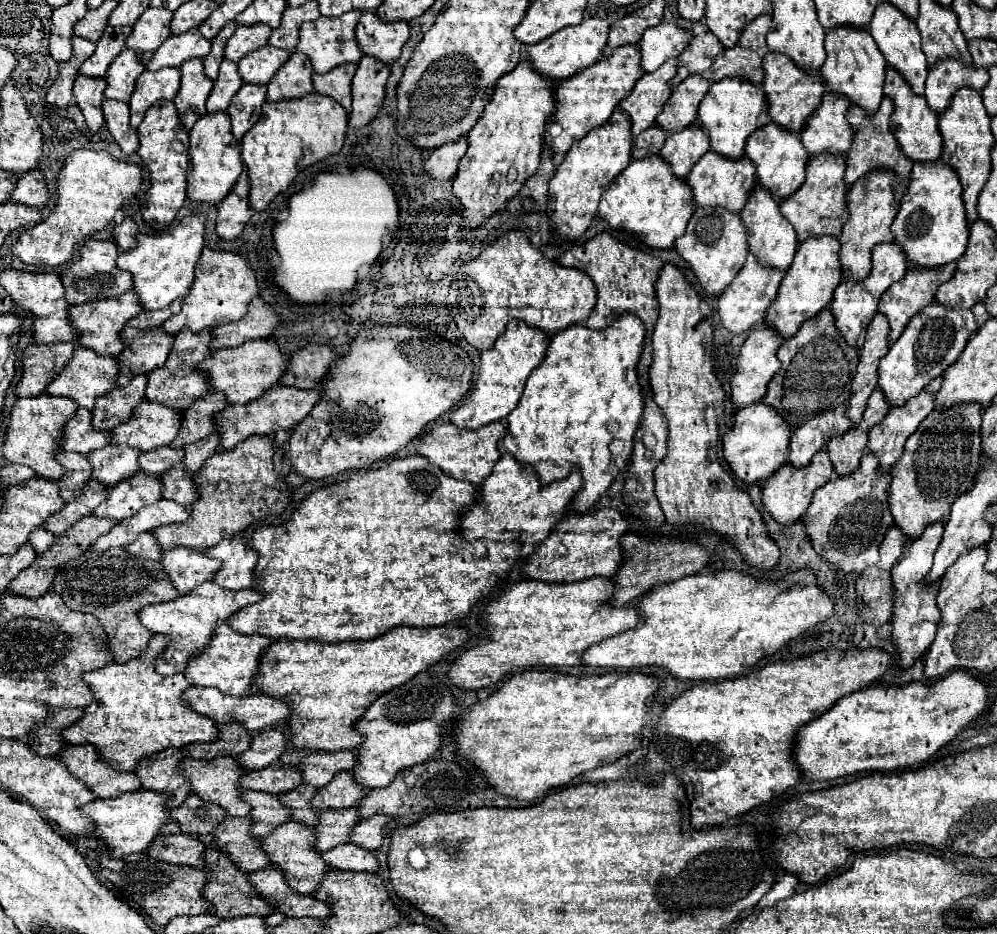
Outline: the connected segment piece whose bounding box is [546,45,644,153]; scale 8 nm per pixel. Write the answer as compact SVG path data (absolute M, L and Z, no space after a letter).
M626 45L614 51L612 57L596 61L596 65L590 65L588 69L582 69L580 73L558 81L556 85L556 113L546 125L546 145L554 149L554 153L568 153L574 141L584 139L590 131L604 125L614 107L628 97L636 81L644 75L640 67L642 51L638 45Z

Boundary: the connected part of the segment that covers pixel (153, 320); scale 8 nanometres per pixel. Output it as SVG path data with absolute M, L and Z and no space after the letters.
M160 309L160 311L144 311L138 317L130 319L128 325L136 327L136 329L150 329L150 327L162 327L164 321L168 321L172 317L172 309Z

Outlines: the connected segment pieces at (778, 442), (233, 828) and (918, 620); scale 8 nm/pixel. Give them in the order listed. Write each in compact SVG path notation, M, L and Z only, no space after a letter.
M756 401L740 409L734 417L734 427L724 435L724 459L730 463L736 477L742 481L764 481L776 469L780 469L790 455L790 425L782 413L764 401Z
M228 817L214 833L216 845L224 853L228 853L240 865L240 869L248 873L266 869L270 865L268 855L262 851L260 841L250 835L250 829L252 829L250 817Z
M938 523L928 525L922 537L912 541L908 549L904 549L904 557L896 563L896 567L892 567L892 579L896 585L896 603L892 611L892 625L894 625L892 643L900 653L902 667L910 667L918 657L926 653L928 645L934 641L936 625L940 621L940 607L936 603L938 589L926 583L926 575L932 567L932 557L936 553L936 547L942 541L942 533L944 533L944 525Z

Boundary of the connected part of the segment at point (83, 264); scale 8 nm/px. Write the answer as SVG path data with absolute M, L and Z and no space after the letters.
M88 241L80 249L80 257L72 261L72 265L62 273L62 283L66 289L68 303L80 305L94 299L110 299L120 297L126 291L132 291L132 275L128 271L118 269L116 259L122 253L122 249L114 241Z

